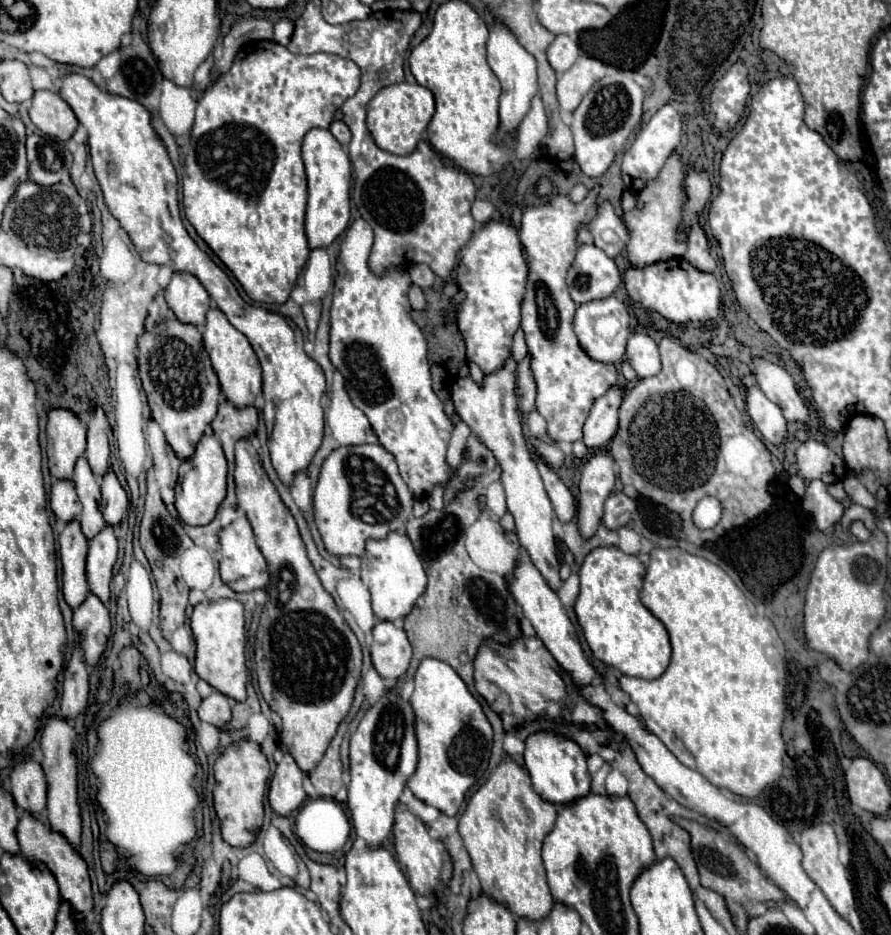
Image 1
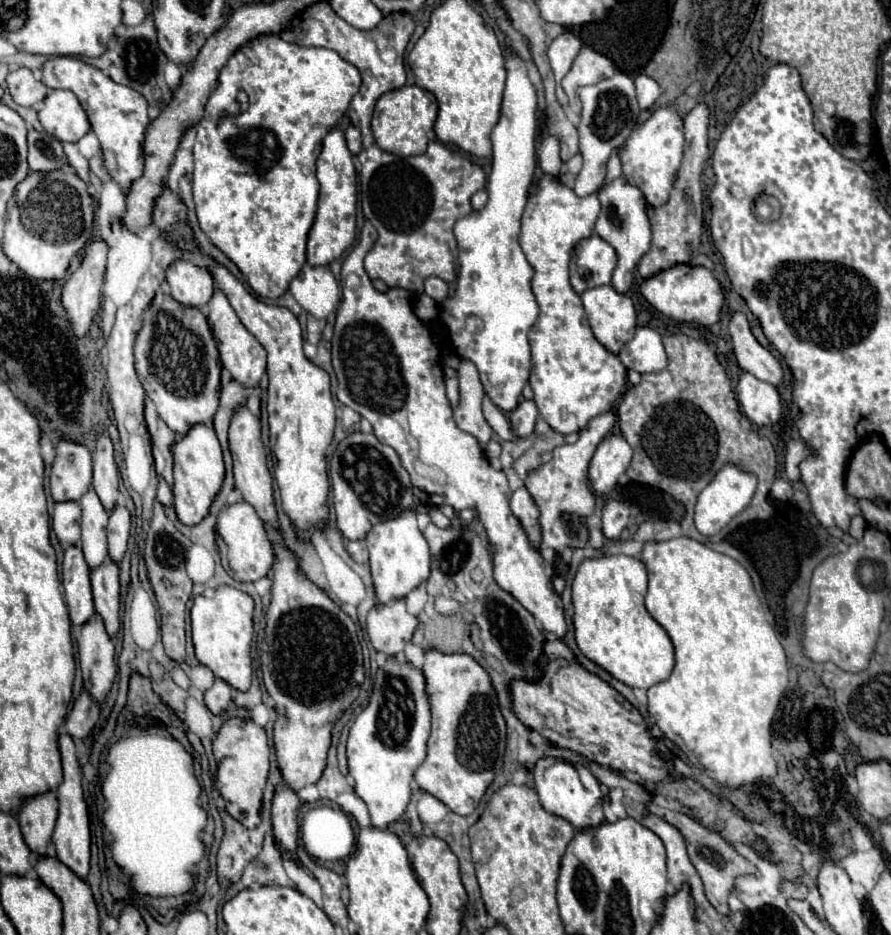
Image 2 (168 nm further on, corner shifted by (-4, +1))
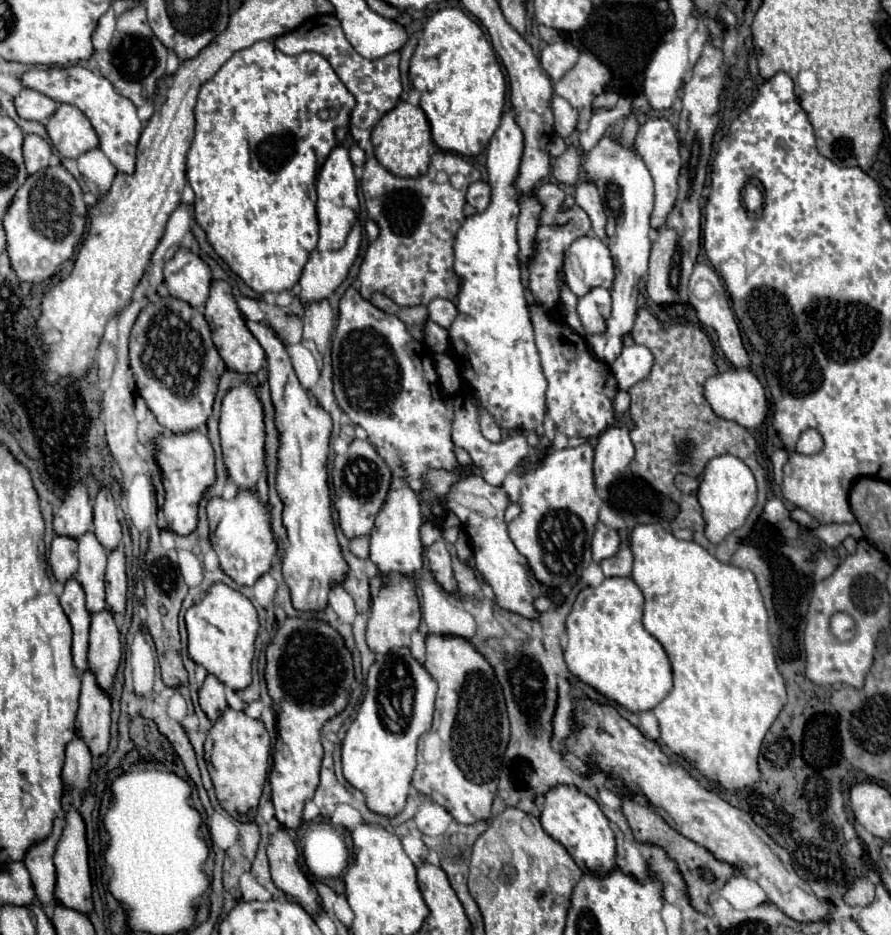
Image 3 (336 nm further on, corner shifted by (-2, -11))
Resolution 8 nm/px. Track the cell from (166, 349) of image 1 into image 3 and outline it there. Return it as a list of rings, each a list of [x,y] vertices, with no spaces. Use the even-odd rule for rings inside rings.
[[[173,296],[151,298],[133,324],[129,360],[135,384],[139,382],[137,392],[165,430],[173,434],[189,430],[207,432],[207,420],[213,410],[219,382],[221,358],[211,342],[209,326],[197,308]]]

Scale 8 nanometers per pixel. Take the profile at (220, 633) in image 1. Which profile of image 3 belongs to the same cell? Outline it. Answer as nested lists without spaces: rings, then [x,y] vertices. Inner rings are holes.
[[[213,584],[207,596],[191,606],[185,614],[189,632],[189,656],[195,664],[201,664],[209,674],[217,676],[225,686],[239,692],[251,684],[253,642],[259,630],[259,618],[255,606],[241,592],[227,584]]]

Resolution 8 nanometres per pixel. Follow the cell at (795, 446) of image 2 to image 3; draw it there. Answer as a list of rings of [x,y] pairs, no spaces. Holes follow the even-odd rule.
[[[785,448],[775,450],[775,454],[771,458],[771,462],[773,462],[773,482],[777,486],[781,486],[781,482],[783,482],[783,466],[785,466],[787,460],[789,460],[789,452]]]

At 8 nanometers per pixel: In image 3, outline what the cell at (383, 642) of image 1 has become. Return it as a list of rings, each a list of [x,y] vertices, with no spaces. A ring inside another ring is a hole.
[[[391,574],[389,580],[379,588],[379,596],[371,600],[371,614],[367,624],[367,646],[375,654],[387,654],[393,648],[405,648],[411,644],[411,634],[419,628],[421,612],[415,590],[405,576]]]

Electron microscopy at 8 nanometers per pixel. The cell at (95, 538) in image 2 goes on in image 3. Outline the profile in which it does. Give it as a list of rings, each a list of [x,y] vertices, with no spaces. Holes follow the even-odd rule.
[[[85,532],[79,538],[79,570],[75,578],[87,594],[89,612],[99,612],[105,608],[105,564],[107,550],[101,542],[97,542],[93,532]]]

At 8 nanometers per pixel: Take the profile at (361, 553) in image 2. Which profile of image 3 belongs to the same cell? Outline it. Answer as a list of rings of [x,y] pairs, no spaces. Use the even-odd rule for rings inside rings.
[[[361,536],[361,538],[351,540],[349,550],[351,550],[353,556],[357,556],[361,560],[367,560],[367,556],[369,556],[369,538],[367,536]]]

